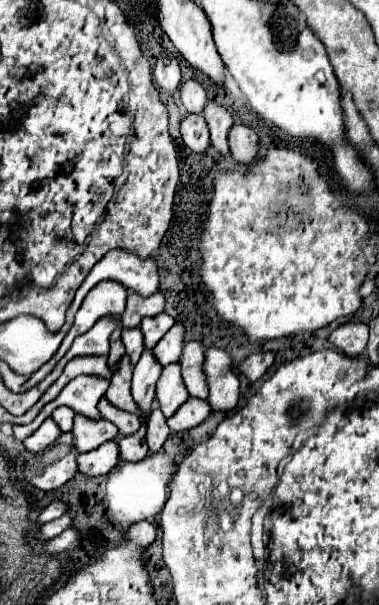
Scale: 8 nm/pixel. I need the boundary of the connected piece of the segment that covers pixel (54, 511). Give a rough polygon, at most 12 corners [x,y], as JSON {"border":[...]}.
{"border":[[61,500],[51,504],[41,512],[39,522],[63,516],[69,510],[67,502]]}

